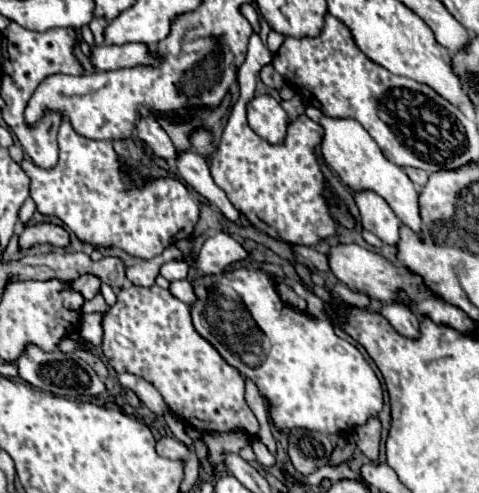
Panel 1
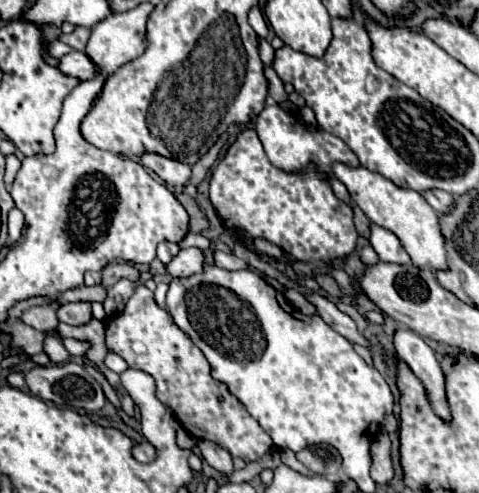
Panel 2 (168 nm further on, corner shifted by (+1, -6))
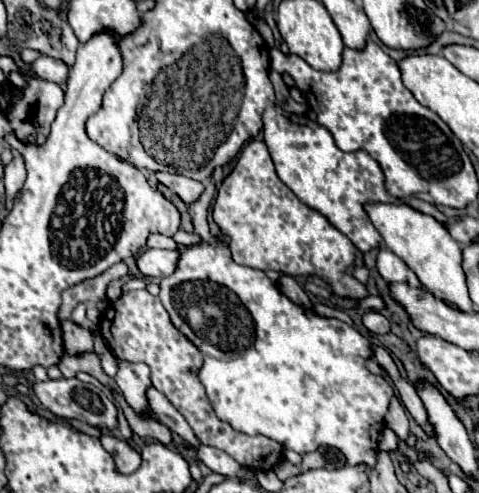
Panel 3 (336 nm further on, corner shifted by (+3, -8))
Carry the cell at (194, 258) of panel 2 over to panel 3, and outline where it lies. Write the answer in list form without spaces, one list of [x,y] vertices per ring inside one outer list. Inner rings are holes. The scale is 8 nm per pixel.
[[[143,250],[137,256],[137,266],[139,270],[149,278],[163,278],[171,276],[175,272],[175,260],[179,260],[179,250]]]

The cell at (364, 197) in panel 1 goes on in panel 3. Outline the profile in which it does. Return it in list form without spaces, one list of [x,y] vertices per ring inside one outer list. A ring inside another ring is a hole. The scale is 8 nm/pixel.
[[[379,248],[377,270],[385,282],[407,282],[411,286],[421,286],[415,272],[409,270],[409,266],[399,256],[395,256],[389,248]]]

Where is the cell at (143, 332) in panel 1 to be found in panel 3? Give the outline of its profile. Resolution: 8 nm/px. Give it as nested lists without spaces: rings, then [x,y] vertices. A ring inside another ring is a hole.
[[[131,290],[101,314],[99,330],[111,352],[119,360],[127,362],[145,362],[151,368],[153,388],[163,392],[167,398],[175,400],[175,408],[193,428],[195,436],[217,450],[227,452],[241,466],[249,470],[271,470],[283,460],[283,446],[265,436],[247,436],[233,430],[227,422],[219,420],[207,400],[205,388],[197,376],[203,360],[195,344],[191,344],[177,328],[173,328],[167,310],[163,308],[157,296],[151,296],[147,290]]]

